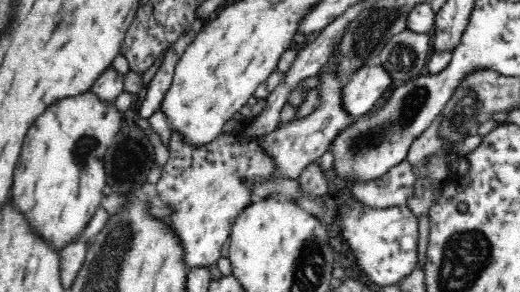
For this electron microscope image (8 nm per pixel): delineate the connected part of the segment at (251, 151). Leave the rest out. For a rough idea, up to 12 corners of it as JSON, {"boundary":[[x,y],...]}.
{"boundary":[[173,131],[157,195],[184,264],[221,257],[271,179],[257,139],[219,133],[190,145]]}

